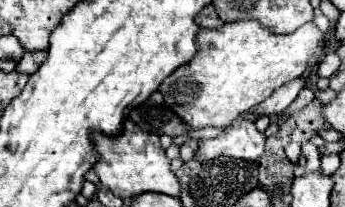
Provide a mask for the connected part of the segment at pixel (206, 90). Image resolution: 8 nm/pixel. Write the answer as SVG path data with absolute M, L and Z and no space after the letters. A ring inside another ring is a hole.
M258 20L228 22L220 30L202 28L196 38L198 54L188 64L180 66L174 74L170 74L170 78L166 78L160 84L160 92L164 94L164 102L172 106L174 112L182 116L182 120L188 122L192 128L226 126L232 124L240 114L252 110L262 100L266 100L278 86L300 78L308 68L308 60L316 54L324 38L326 38L324 32L320 32L314 22L306 22L294 34L274 34L268 28L262 28ZM186 102L188 102L188 112L182 114L182 104Z

